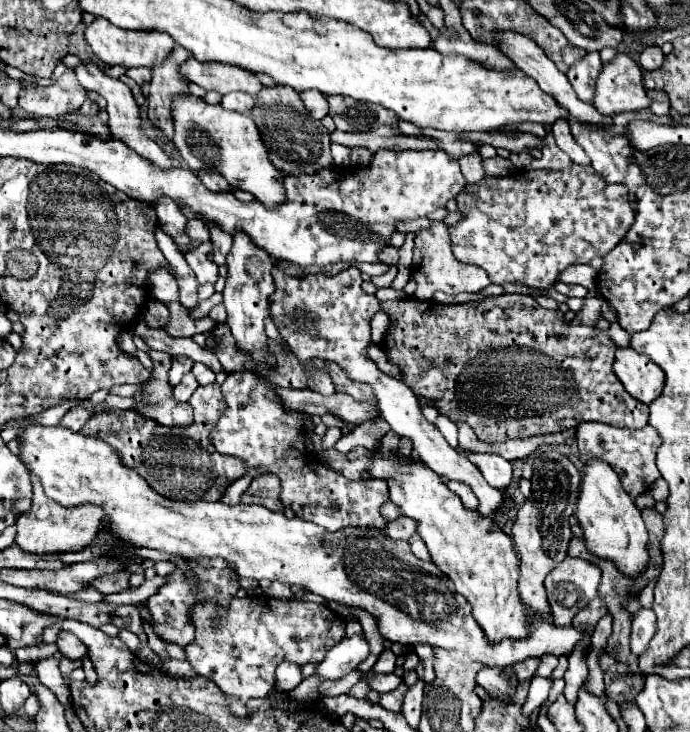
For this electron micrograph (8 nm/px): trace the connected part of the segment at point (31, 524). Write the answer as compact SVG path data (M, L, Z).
M30 473L34 497L32 497L32 509L24 511L16 519L16 545L30 553L30 555L48 555L48 553L66 553L66 551L82 551L88 545L94 543L98 535L98 527L102 521L102 509L96 505L78 505L72 509L62 507L60 503L54 503L46 493L42 491L40 479Z

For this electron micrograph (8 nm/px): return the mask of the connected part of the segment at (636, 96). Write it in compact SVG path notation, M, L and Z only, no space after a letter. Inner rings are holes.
M618 53L604 65L598 83L594 107L602 115L618 115L626 111L648 109L652 99L646 95L642 69L626 53Z

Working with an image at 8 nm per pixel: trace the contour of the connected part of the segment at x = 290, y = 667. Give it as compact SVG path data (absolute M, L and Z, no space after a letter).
M280 663L276 671L276 689L288 693L302 681L302 665L298 663Z

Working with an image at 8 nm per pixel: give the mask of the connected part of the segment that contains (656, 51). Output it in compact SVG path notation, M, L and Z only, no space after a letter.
M650 45L650 47L646 47L646 49L642 51L642 55L640 55L640 65L642 65L646 71L654 71L654 69L658 69L662 63L664 63L664 53L662 53L660 47Z

